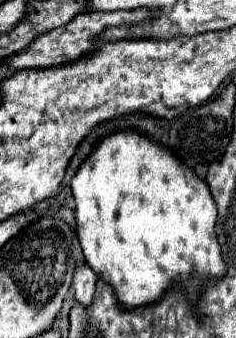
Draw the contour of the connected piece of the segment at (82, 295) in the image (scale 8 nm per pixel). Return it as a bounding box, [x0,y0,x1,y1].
[73,261,97,305]

